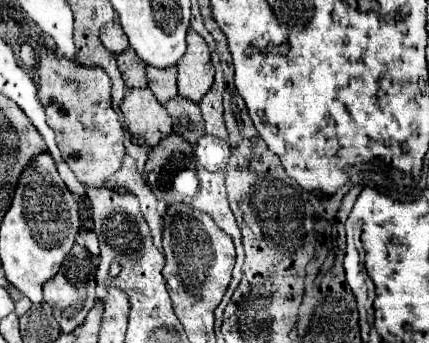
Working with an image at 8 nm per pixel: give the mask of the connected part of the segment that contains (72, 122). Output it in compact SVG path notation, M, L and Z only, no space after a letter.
M41 48L37 56L37 96L45 108L47 124L55 132L57 148L75 176L93 188L117 172L125 156L125 130L111 104L111 82L99 66L83 66L77 60L57 56L49 48Z

